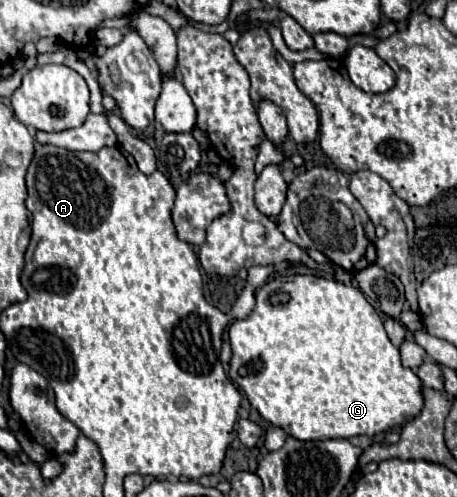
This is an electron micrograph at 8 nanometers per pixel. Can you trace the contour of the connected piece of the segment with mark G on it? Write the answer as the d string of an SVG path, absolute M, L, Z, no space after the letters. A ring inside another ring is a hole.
M281 275L281 277L269 279L265 285L255 289L255 299L257 299L257 307L251 313L251 317L247 317L243 321L233 321L229 327L229 343L231 343L231 351L233 351L233 359L229 365L229 377L247 395L251 407L257 409L265 421L269 421L275 427L281 427L287 435L291 435L299 441L315 441L315 439L335 439L335 437L349 439L355 435L373 437L379 433L401 429L407 421L415 419L421 413L421 409L423 409L421 379L413 371L409 371L401 365L399 349L389 341L379 313L367 303L367 299L363 297L363 293L359 289L345 285L341 281L335 281L331 277Z

